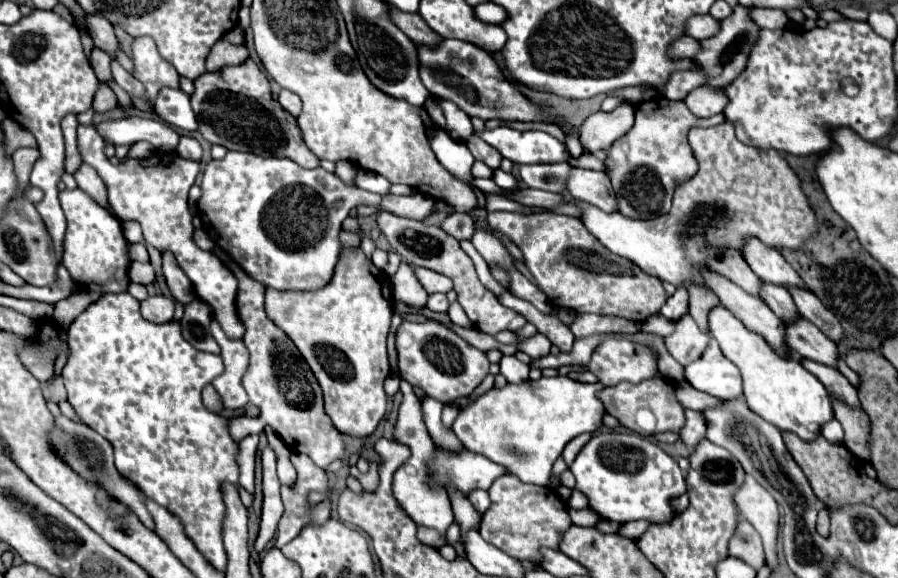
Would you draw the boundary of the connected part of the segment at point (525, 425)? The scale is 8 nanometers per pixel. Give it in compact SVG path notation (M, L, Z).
M543 376L541 380L525 380L521 384L505 384L503 388L493 386L491 390L481 394L477 400L473 400L471 404L467 404L459 410L459 416L453 424L453 432L465 448L487 456L495 464L503 466L507 474L517 476L525 484L547 486L549 476L551 476L551 466L561 456L565 444L583 432L595 432L599 426L603 426L601 418L605 414L605 408L597 398L597 392L601 388L603 386L599 382L597 384L581 384L581 382L573 382L567 376L557 376L557 378Z

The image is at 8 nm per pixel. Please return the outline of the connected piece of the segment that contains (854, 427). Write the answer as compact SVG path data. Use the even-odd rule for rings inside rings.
M833 398L833 414L845 432L845 446L861 460L867 460L867 428L869 420L861 408L853 408Z

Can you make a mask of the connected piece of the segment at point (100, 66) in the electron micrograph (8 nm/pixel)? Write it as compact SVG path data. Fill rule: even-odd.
M93 48L93 54L91 54L91 66L97 74L97 78L101 82L107 82L111 80L111 70L109 70L109 62L111 62L111 56L107 56L107 52L99 50L99 48Z

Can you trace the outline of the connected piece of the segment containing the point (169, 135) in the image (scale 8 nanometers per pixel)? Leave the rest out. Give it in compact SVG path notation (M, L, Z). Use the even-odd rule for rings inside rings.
M135 116L115 120L109 124L99 124L97 132L101 132L101 136L107 138L113 146L145 140L145 142L151 142L157 150L165 150L165 152L175 150L181 138L175 132L175 128L171 128L163 120L145 120Z

